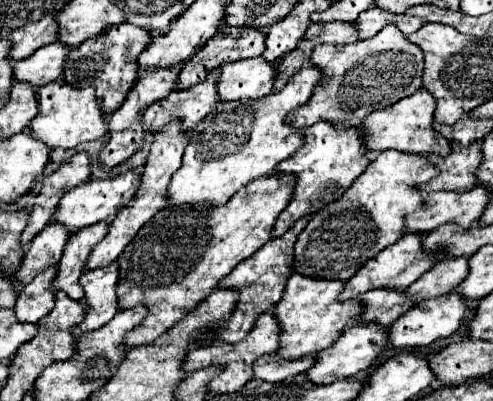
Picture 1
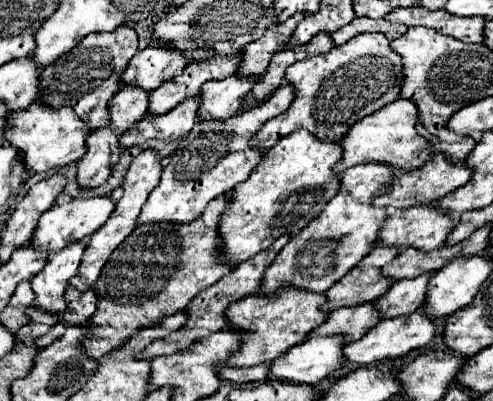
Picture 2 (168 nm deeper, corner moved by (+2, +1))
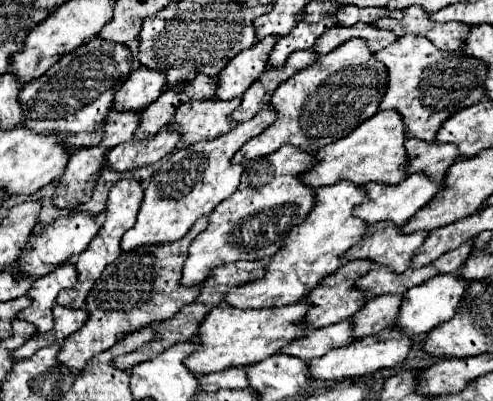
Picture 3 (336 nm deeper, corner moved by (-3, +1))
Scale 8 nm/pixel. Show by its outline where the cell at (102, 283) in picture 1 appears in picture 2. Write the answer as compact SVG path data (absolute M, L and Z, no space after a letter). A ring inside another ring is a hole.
M76 287L66 289L66 311L62 313L62 321L68 325L84 325L90 321L90 317L96 311L98 305L98 293L94 293L94 287L88 291L78 291Z

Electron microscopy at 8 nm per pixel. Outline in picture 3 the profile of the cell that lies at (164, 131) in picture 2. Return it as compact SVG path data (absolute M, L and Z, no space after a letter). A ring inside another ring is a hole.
M167 127L161 129L155 137L143 141L127 141L107 151L107 167L117 173L127 173L151 163L157 163L165 155L177 149L181 137Z

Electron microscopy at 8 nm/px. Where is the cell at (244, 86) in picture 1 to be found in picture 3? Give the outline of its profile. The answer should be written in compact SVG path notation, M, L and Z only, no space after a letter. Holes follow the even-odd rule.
M205 99L183 103L173 117L175 129L183 133L183 147L191 147L199 141L211 141L231 129L229 101Z

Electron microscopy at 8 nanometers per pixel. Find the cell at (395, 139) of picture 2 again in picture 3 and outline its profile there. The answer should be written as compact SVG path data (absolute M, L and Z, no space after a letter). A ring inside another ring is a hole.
M379 111L347 137L315 151L313 157L317 159L317 163L305 175L301 175L301 181L307 183L307 187L311 189L319 189L339 181L351 181L355 185L367 185L371 181L395 185L407 177L407 155L403 143L405 133L401 115L397 111Z

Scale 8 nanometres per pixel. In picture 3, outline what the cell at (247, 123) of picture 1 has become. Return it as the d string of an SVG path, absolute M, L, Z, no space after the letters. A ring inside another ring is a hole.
M265 109L261 113L257 113L251 121L245 121L245 123L237 123L229 133L217 137L215 141L203 141L203 143L197 143L193 147L185 147L185 149L179 149L175 151L151 177L149 183L145 183L145 197L141 201L141 207L139 207L139 213L137 213L137 221L135 225L123 235L121 239L121 251L135 251L143 245L165 245L165 243L173 243L177 239L181 239L191 227L193 223L203 217L203 215L209 215L221 201L225 201L239 185L239 179L241 179L241 173L243 173L243 165L235 165L231 163L231 157L235 155L235 151L239 151L243 147L243 143L247 143L249 139L253 139L255 135L259 135L261 131L265 131L271 123L275 121L275 111L271 109Z

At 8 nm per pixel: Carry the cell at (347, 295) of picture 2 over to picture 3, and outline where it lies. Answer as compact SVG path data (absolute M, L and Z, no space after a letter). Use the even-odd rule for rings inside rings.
M349 261L343 265L343 269L337 269L335 273L331 273L331 277L327 277L327 281L323 281L323 285L317 285L315 289L311 289L311 299L307 299L309 311L303 319L303 323L307 327L327 327L327 325L353 317L365 305L365 291L355 289L355 281L361 275L365 275L369 269L375 269L375 267L377 265L373 261Z

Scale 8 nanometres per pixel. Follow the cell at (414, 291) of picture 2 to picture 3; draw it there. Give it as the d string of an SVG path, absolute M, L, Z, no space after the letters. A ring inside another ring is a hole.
M379 295L367 301L359 313L351 319L355 325L355 339L363 339L367 335L375 335L393 325L399 313L403 295Z

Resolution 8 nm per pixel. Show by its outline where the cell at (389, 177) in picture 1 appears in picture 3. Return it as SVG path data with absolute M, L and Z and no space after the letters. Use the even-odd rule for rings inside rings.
M339 181L329 187L315 189L315 205L307 215L303 225L297 225L295 231L287 235L287 245L271 257L269 265L265 267L265 275L261 279L249 281L247 285L235 287L227 291L223 301L237 309L259 309L259 307L281 307L301 303L305 295L319 285L319 281L331 273L335 273L343 259L341 255L361 241L363 233L367 231L367 223L353 217L353 207L365 199L363 187L353 185L351 181Z

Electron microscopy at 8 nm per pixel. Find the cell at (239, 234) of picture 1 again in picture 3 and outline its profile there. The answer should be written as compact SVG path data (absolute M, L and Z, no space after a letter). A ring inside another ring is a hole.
M201 217L181 241L169 245L149 245L133 253L121 253L111 265L107 265L87 295L85 311L89 313L89 319L77 333L61 343L57 361L63 363L69 371L81 371L93 355L113 347L127 333L165 321L173 317L183 305L195 301L199 287L183 287L179 279L187 257L187 247L205 227L207 217Z

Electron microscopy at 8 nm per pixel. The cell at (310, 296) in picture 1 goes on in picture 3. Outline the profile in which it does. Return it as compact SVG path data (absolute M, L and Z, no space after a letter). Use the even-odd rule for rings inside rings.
M307 303L287 305L287 307L271 307L271 309L235 309L229 305L219 305L209 311L207 319L197 329L199 349L187 357L187 369L191 373L207 375L213 371L223 371L229 367L243 367L257 361L263 361L283 349L289 341L303 337L307 327L297 323L305 317Z

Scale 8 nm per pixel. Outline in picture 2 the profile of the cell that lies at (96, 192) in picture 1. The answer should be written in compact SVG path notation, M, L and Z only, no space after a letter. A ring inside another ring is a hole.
M110 193L100 195L100 197L90 197L90 199L66 199L64 203L54 205L46 213L42 213L42 217L38 221L38 227L34 231L32 243L36 247L48 249L48 251L60 251L74 241L86 239L108 221L110 213L114 211L114 205L116 205L116 201L112 199Z

